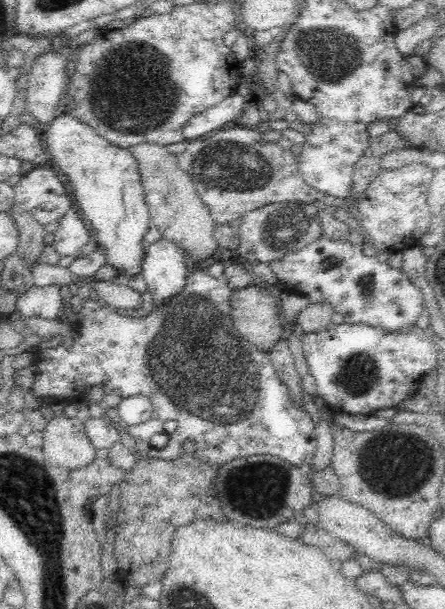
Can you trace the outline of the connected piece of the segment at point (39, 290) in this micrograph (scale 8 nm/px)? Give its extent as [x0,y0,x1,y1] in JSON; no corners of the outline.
[16,286,62,319]

